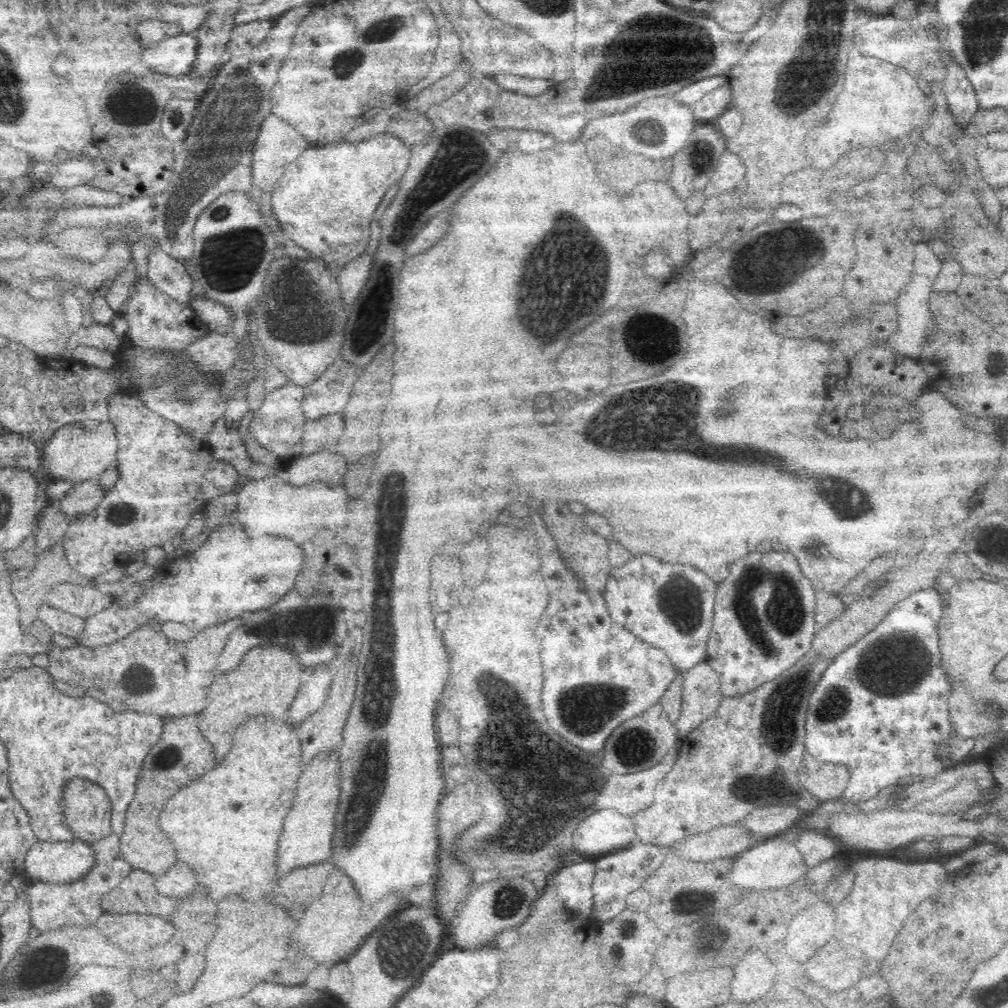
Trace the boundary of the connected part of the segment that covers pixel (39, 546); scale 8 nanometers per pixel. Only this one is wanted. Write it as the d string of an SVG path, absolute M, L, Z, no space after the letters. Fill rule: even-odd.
M49 502L37 521L36 554L40 555L65 538L71 519L59 509L58 502Z

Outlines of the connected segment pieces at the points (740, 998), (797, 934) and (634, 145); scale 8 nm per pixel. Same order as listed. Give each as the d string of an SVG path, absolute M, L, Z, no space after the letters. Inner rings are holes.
M756 950L736 966L732 980L732 998L740 1004L760 1000L774 986L774 978L774 964L770 964L770 960L760 950Z
M824 900L802 910L788 928L786 948L794 960L812 958L834 936L834 910Z
M662 95L659 97L648 97L642 100L642 104L628 108L626 112L602 116L596 118L589 126L588 132L604 134L613 145L626 148L627 154L644 154L649 159L668 158L680 152L687 144L687 140L695 130L699 121L694 116L692 107L678 102L673 95Z

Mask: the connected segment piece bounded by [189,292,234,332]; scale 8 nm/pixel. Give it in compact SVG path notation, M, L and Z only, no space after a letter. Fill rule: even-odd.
M195 293L189 305L196 316L202 319L210 328L210 331L221 332L224 327L233 327L232 311L225 304L205 297L201 293Z

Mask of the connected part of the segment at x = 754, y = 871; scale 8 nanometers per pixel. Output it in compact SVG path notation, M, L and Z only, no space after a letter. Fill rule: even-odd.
M780 836L770 838L768 842L752 848L752 850L742 852L734 862L736 884L744 886L744 888L758 888L758 890L790 886L798 878L805 878L810 872L810 870L808 872L806 870L808 868L806 868L802 854L798 852L796 845L793 842L781 839Z

